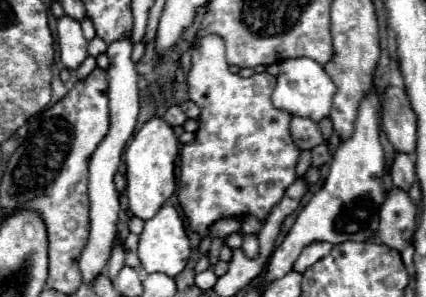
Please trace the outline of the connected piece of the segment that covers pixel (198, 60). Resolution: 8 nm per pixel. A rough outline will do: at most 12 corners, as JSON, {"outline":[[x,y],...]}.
{"outline":[[225,42],[191,48],[199,130],[179,204],[201,236],[259,220],[295,182],[275,78],[241,78]]}

